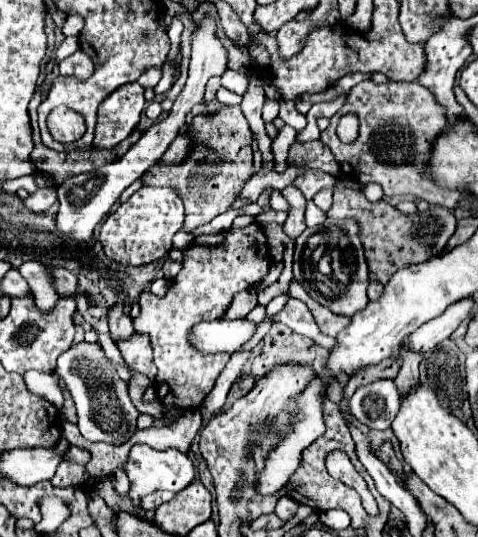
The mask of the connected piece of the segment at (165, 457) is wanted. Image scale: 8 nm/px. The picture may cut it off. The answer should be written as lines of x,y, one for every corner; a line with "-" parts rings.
137,444
131,448
125,472
127,472
127,478
131,482
129,498
133,500
135,508
141,508
141,498
151,494
153,490
169,490
175,494
175,492
183,490
187,484
191,484
191,480
195,476
193,474
193,462
187,460
187,456
183,452
177,452
175,448
159,452
159,450
145,446
145,444

